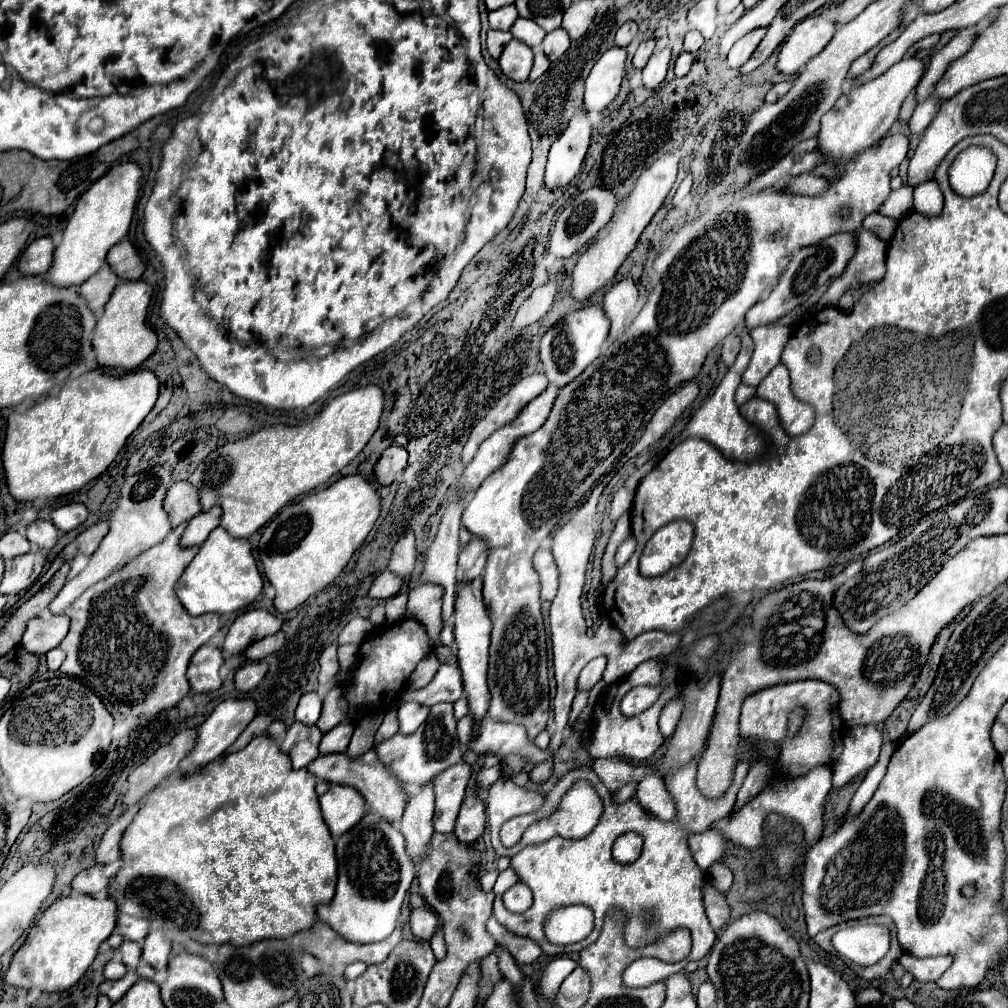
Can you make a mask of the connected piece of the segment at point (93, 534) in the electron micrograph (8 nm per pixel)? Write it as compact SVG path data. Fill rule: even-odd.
M102 520L102 522L98 522L98 524L90 526L90 528L86 528L82 534L76 536L74 542L70 542L70 544L60 552L60 556L58 556L58 560L54 562L54 568L52 568L52 570L56 570L56 566L72 560L72 558L78 556L78 554L90 556L90 554L100 546L100 542L102 542L102 538L104 538L106 534L108 534L108 522L106 522L106 520Z

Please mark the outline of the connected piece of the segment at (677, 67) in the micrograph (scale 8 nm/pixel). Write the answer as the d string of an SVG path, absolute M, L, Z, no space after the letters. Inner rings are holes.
M682 52L682 54L678 56L676 64L674 64L674 74L676 74L676 76L684 76L684 74L690 70L692 62L694 62L694 56L688 54L688 52Z

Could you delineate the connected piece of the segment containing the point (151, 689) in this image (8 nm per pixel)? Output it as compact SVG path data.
M180 524L180 526L174 528L160 544L156 544L156 546L152 546L150 550L142 552L138 558L134 558L130 564L126 564L126 566L120 568L118 572L114 572L114 574L110 574L108 578L100 580L98 584L90 586L90 588L66 610L66 614L70 616L72 624L70 624L68 636L66 636L66 638L62 640L62 644L60 644L60 648L66 652L66 660L62 662L60 672L66 674L66 676L72 676L72 678L82 680L96 696L104 698L104 700L106 700L116 712L120 712L122 716L134 716L134 718L138 718L138 716L156 716L156 714L160 714L160 712L164 712L164 710L174 708L184 696L188 696L188 690L190 690L188 680L186 680L188 662L190 662L190 658L194 656L194 652L196 652L202 644L206 644L206 642L220 630L220 616L218 616L218 614L202 614L202 616L196 616L196 618L194 618L194 616L190 616L190 614L182 608L182 604L178 602L178 598L176 598L176 594L174 594L174 584L176 584L176 580L178 580L180 574L184 572L186 564L190 564L192 558L194 558L194 554L198 552L198 548L180 548L178 540L180 540L184 528L186 528L186 524Z

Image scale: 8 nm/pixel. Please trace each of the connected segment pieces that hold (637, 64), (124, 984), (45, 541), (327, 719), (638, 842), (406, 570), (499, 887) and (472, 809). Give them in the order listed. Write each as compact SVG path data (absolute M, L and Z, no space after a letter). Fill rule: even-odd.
M648 40L648 42L642 42L640 46L638 46L638 50L636 50L636 54L634 54L634 58L632 58L632 64L634 64L634 68L644 68L646 66L646 62L650 60L650 56L652 56L652 50L654 50L654 40Z
M128 970L128 974L126 974L124 978L116 980L116 982L104 980L104 982L100 984L98 992L100 992L100 994L104 994L104 996L108 996L112 1002L118 1002L118 1000L126 994L126 990L128 990L136 980L138 980L138 974L136 974L134 970Z
M36 520L28 526L26 536L36 548L50 550L58 542L60 532L58 532L58 528L54 528L54 524L50 524L50 520Z
M334 686L332 690L328 690L328 694L324 696L324 706L322 706L322 716L318 718L318 728L322 732L332 730L336 724L340 724L346 718L348 712L348 704L344 698L342 688Z
M628 832L616 839L616 844L612 848L612 854L614 854L614 860L616 862L622 862L622 864L628 864L628 862L634 862L642 851L643 839L641 836L634 832Z
M406 532L394 546L392 550L392 558L388 564L388 570L398 572L400 576L408 578L410 572L414 570L414 562L416 562L416 538L412 532Z
M508 868L508 870L504 870L504 872L500 872L500 876L498 876L498 880L496 880L496 884L494 884L494 892L496 894L504 894L512 884L516 884L518 882L518 874L512 870L512 868Z
M468 792L464 796L462 808L458 812L454 832L456 832L456 836L458 836L460 842L472 844L472 842L476 842L482 836L484 826L486 826L484 802L474 792Z

